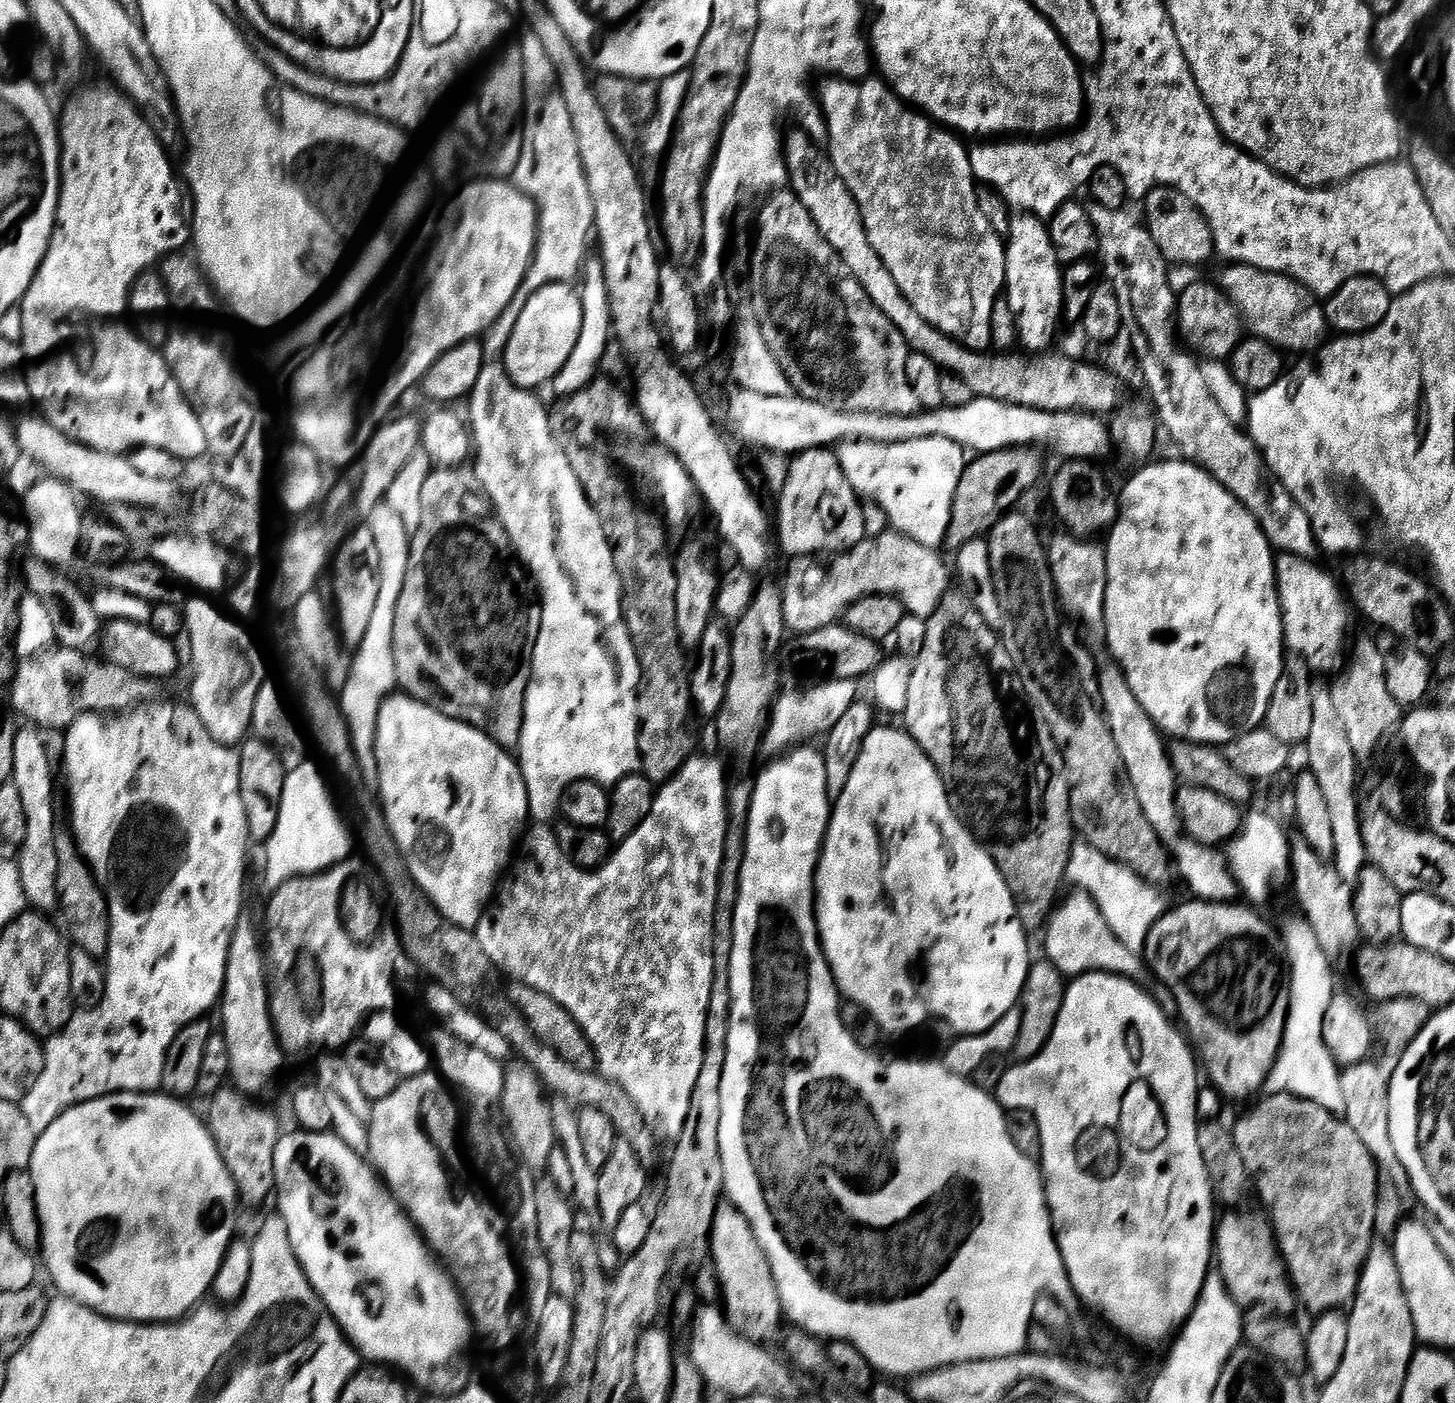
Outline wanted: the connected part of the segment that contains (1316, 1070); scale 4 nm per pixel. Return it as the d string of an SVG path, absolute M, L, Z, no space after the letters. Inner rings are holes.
M1295 914L1282 927L1282 943L1290 969L1288 986L1288 1021L1284 1041L1276 1064L1264 1082L1263 1091L1269 1096L1288 1092L1310 1102L1318 1102L1326 1110L1343 1113L1341 1069L1324 1041L1324 1019L1332 997L1337 995L1336 980L1332 977L1330 958L1318 946L1318 938L1303 915Z

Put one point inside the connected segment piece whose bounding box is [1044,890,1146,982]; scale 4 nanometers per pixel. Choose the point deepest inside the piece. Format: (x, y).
(1080, 939)

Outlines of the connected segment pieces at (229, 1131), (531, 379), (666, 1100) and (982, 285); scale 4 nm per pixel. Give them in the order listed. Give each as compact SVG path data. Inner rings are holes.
M225 1086L207 1101L206 1123L211 1132L216 1151L228 1168L236 1184L236 1194L241 1205L249 1204L256 1208L273 1199L276 1190L274 1174L274 1150L278 1146L282 1129L280 1120L268 1108L263 1108L251 1096L232 1086Z
M571 283L548 284L534 293L522 310L519 324L515 326L509 345L504 353L504 365L508 376L519 388L540 390L543 384L551 385L556 375L570 362L578 346L579 336L583 330L583 302L581 293Z
M692 755L682 766L682 770L678 770L676 775L657 791L656 801L646 822L642 822L642 826L638 826L634 834L619 841L608 861L595 870L579 868L562 850L557 833L553 829L551 832L548 824L533 823L523 833L518 844L518 855L510 871L503 877L490 907L480 917L474 930L486 958L490 958L493 966L499 971L501 968L502 971L509 972L521 985L554 998L554 1002L562 1005L576 1019L596 1052L596 1063L601 1076L617 1083L633 1100L640 1100L640 1104L644 1104L644 1108L648 1108L652 1116L660 1112L660 1116L667 1116L671 1120L688 1115L690 1098L694 1094L694 1086L698 1086L698 1074L702 1071L706 1018L714 982L714 962L718 959L715 944L716 903L720 900L720 871L724 868L724 851L728 848L728 832L730 833L729 791L730 784L724 781L722 761L715 760L712 756Z
M828 78L825 79L825 84L818 88L818 103L824 113L826 141L828 140L829 148L827 151L830 153L831 162L840 177L846 182L846 186L854 194L858 206L862 210L864 225L870 238L870 246L874 246L874 250L878 250L878 258L882 258L886 270L890 270L894 282L898 282L898 290L902 290L902 294L908 299L910 306L914 306L914 310L918 310L918 314L922 314L922 318L930 326L952 336L965 348L973 348L975 352L991 349L993 347L992 315L994 314L994 306L997 300L1001 299L1006 288L1004 283L1006 278L1006 254L1004 253L1006 244L1002 237L996 233L994 226L990 226L986 214L982 214L981 189L978 187L976 175L972 173L970 166L969 145L964 145L967 143L951 130L937 130L933 121L929 120L923 112L905 104L883 79L872 79L864 78L857 82L843 78Z

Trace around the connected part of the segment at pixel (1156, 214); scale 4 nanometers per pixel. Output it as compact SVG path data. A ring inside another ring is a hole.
M1154 188L1142 201L1148 233L1169 265L1204 264L1216 252L1214 234L1198 206L1176 188Z

